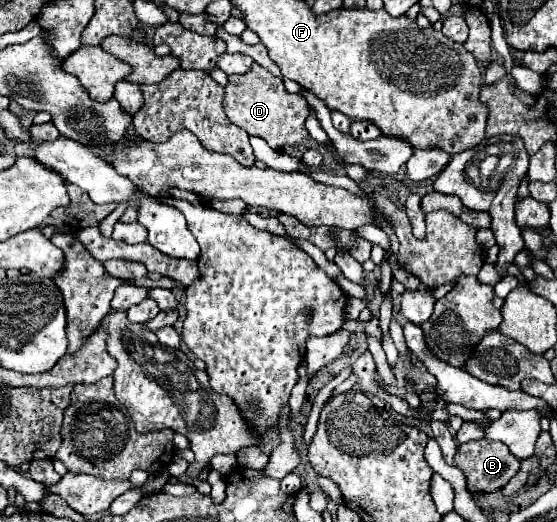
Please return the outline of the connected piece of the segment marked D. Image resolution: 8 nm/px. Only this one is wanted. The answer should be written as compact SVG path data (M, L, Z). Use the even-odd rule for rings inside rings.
M254 65L244 75L230 75L226 85L224 109L228 119L246 129L250 135L258 135L268 141L272 149L284 149L286 145L298 145L308 137L306 119L310 115L310 107L300 93L288 93L282 79L274 77L260 65Z

